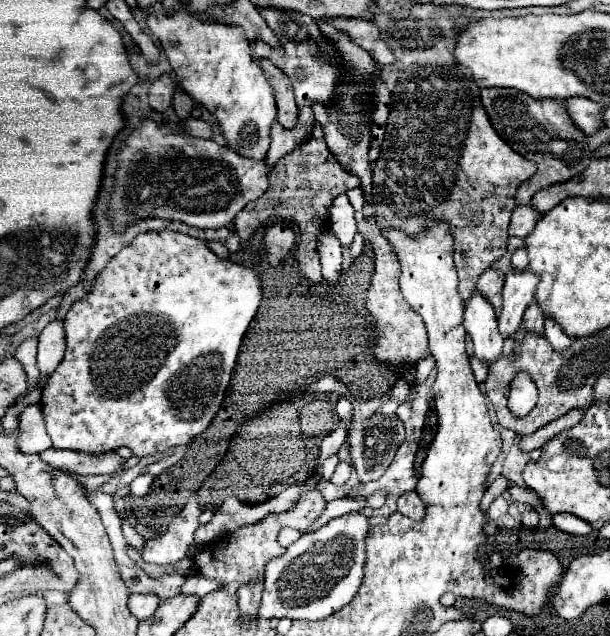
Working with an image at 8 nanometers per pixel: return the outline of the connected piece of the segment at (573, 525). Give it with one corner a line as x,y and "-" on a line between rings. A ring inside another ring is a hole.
567,513
553,515
553,525
561,531
571,533
571,535
589,535
593,531
583,519
579,519
575,515
567,515

